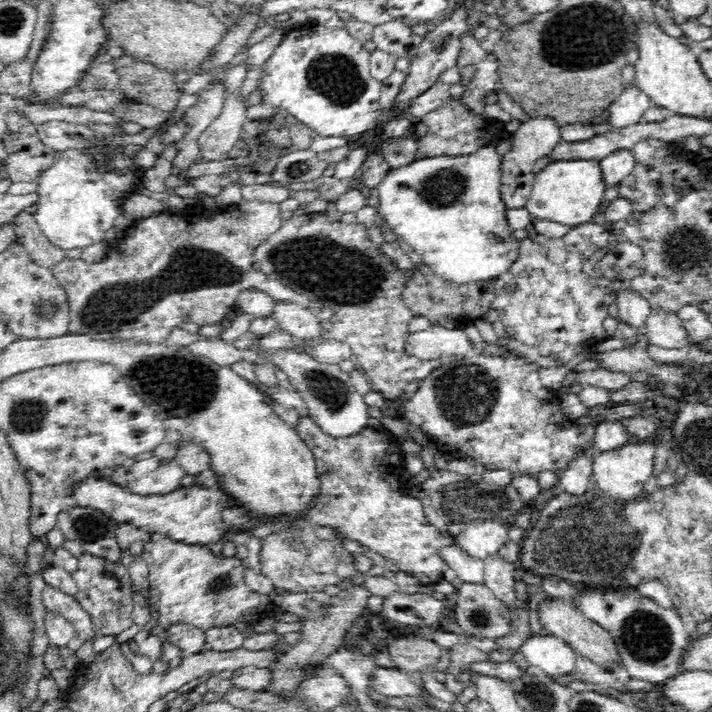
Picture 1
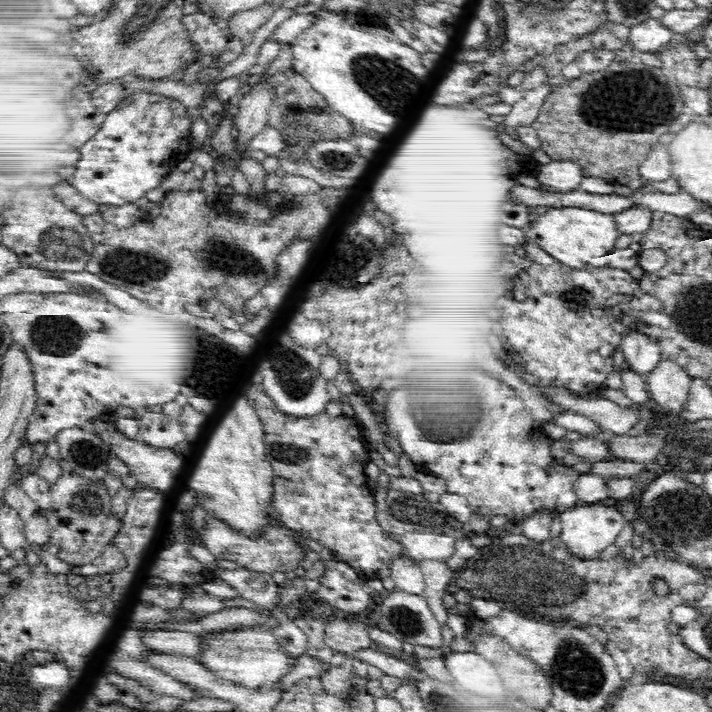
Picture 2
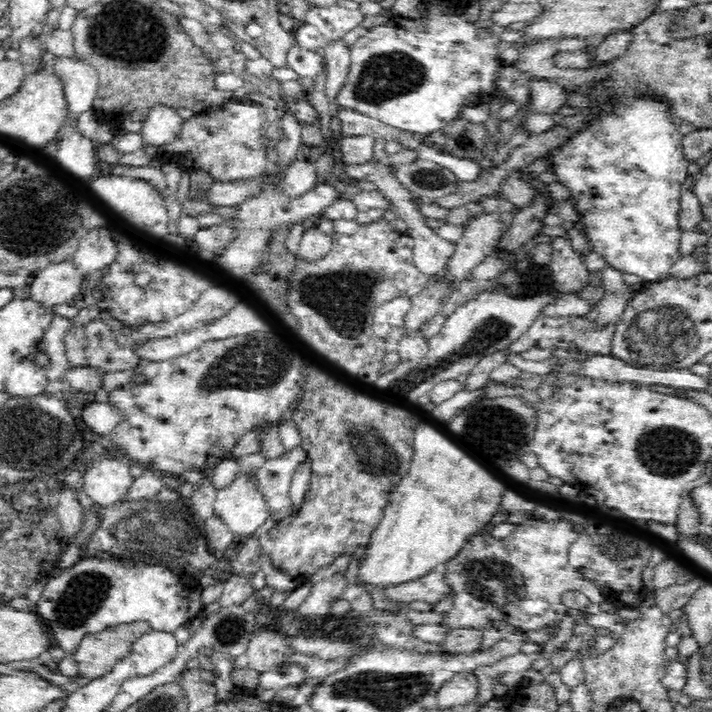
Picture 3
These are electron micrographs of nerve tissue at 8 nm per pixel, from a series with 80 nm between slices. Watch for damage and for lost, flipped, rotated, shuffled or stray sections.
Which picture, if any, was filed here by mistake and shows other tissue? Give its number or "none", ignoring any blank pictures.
none

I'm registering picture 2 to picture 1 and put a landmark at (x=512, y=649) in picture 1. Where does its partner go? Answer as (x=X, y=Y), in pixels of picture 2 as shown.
(x=432, y=658)

